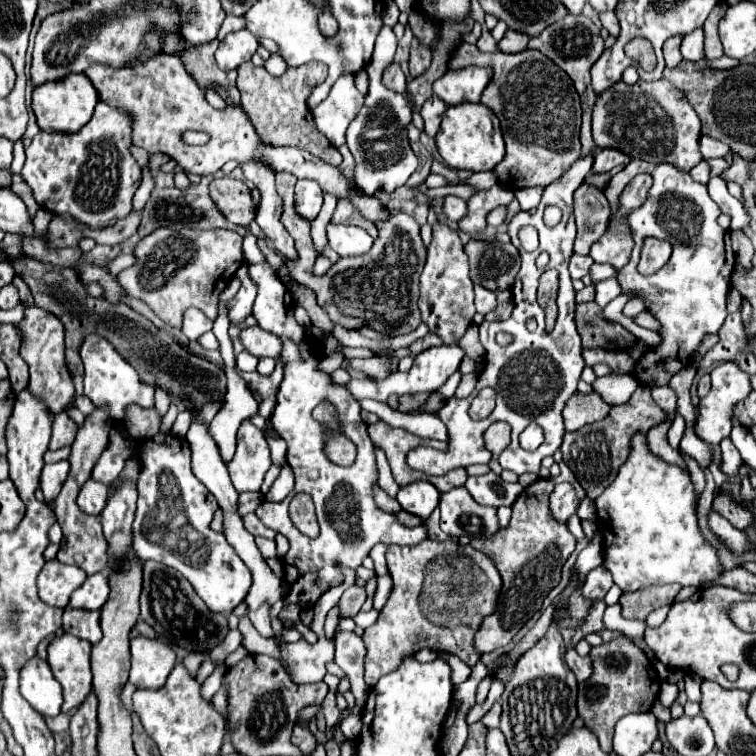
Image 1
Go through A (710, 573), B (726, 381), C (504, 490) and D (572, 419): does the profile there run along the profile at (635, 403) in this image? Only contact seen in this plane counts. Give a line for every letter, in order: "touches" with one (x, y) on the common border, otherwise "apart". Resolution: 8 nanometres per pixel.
A: touches (623, 463)
B: apart
C: apart
D: touches (591, 423)

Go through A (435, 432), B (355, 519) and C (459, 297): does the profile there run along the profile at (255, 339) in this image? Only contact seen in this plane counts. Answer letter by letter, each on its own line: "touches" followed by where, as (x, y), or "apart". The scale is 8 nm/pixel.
A: apart
B: touches (274, 334)
C: apart

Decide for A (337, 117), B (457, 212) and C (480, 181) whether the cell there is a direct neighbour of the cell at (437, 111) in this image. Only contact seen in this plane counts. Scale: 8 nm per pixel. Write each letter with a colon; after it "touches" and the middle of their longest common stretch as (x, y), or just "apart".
A: apart
B: apart
C: apart

